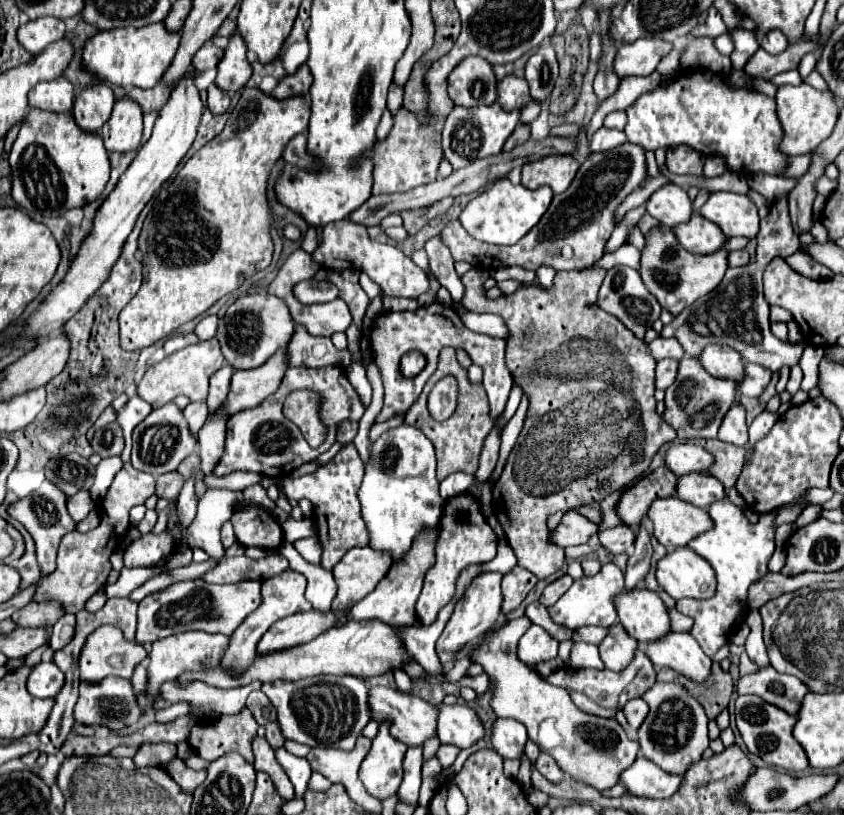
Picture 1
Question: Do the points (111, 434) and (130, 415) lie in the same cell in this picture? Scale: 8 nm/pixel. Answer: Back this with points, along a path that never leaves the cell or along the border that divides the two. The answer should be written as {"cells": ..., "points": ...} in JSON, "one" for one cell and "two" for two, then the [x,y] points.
{"cells":"two","points":[[116,421],[122,426],[125,442],[125,448],[120,456]]}

